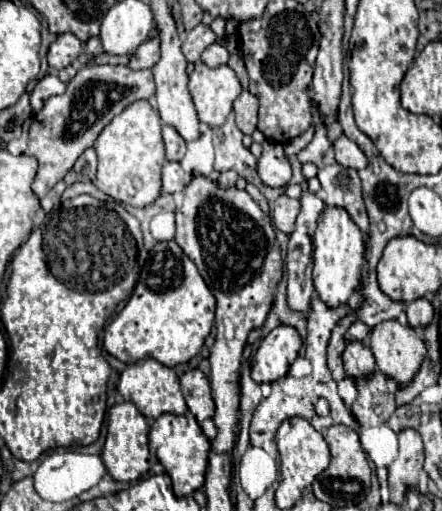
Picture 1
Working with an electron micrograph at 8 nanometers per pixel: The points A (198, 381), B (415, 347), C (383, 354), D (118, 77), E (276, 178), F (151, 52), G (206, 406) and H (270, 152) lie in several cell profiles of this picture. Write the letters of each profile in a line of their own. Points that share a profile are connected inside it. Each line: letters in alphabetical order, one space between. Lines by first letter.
A G
B C
D
E H
F

